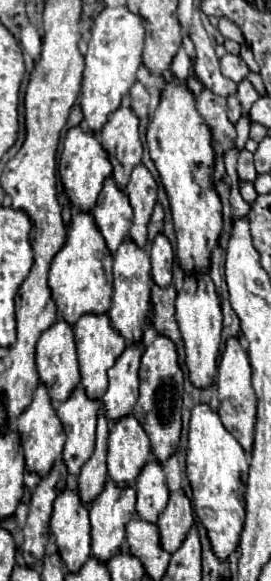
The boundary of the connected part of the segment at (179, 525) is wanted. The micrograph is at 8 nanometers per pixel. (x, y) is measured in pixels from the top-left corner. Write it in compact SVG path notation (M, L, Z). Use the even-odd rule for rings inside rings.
M184 490L172 492L166 510L162 510L162 514L158 516L162 548L168 550L170 554L178 550L192 522L194 522L194 512L192 512L192 504L186 492Z

